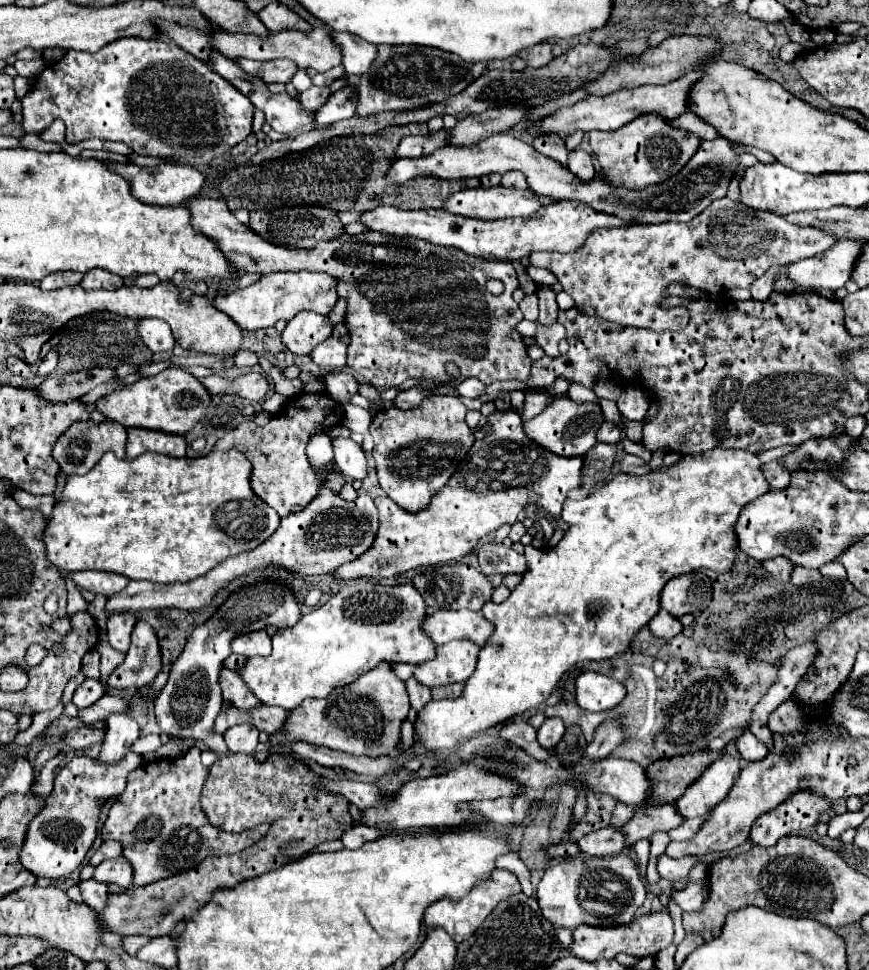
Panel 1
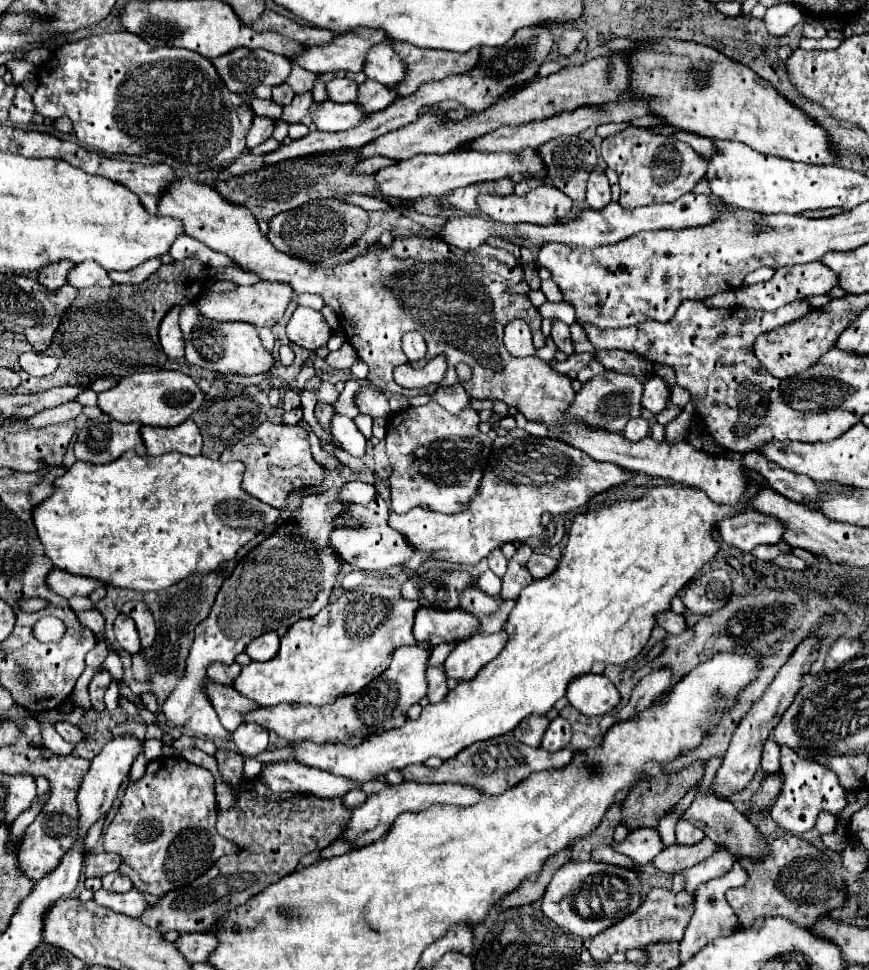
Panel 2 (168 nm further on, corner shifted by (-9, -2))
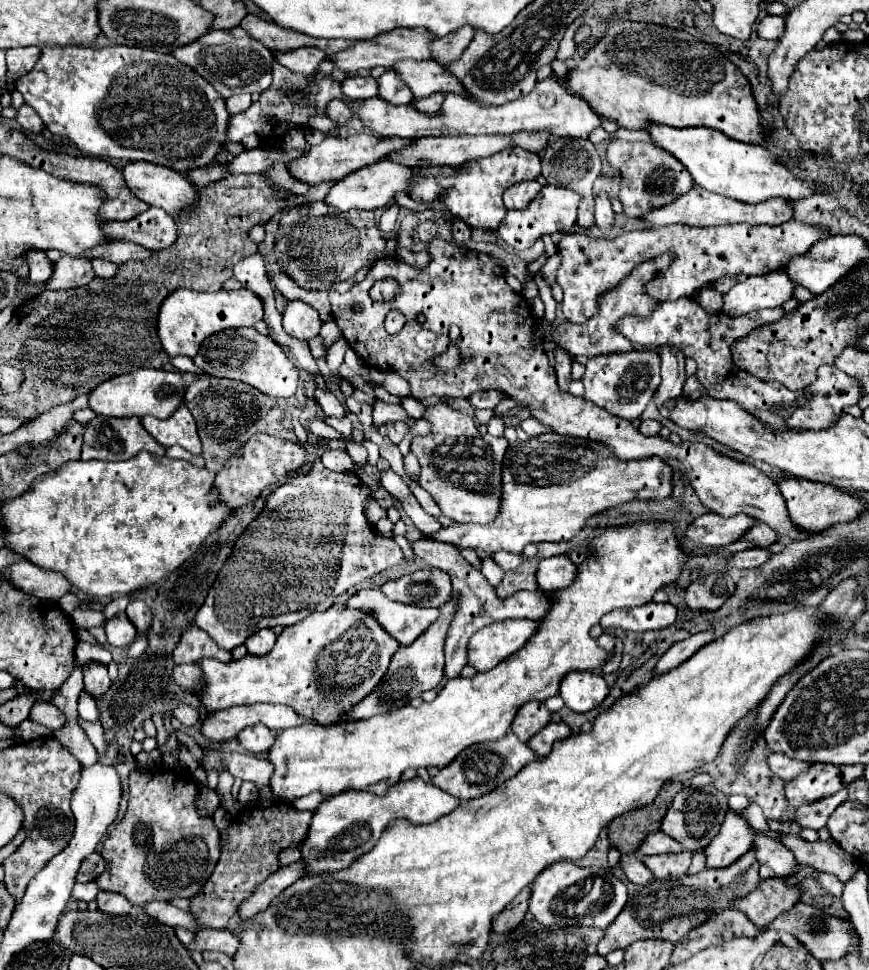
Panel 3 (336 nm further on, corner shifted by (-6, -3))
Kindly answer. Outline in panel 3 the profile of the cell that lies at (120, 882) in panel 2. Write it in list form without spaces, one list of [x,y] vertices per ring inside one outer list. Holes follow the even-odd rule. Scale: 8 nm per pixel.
[[[99,892],[97,894],[97,908],[111,916],[129,916],[133,912],[133,904],[115,892]]]

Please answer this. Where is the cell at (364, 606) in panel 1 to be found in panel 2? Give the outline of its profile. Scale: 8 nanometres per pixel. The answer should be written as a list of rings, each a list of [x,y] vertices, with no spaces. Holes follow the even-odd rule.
[[[396,587],[344,593],[334,603],[326,605],[316,617],[294,623],[282,637],[280,651],[272,661],[252,661],[242,667],[242,673],[234,681],[234,689],[262,707],[280,703],[334,703],[338,697],[356,693],[382,675],[398,647],[416,645],[412,625],[418,609],[420,603],[404,599]]]

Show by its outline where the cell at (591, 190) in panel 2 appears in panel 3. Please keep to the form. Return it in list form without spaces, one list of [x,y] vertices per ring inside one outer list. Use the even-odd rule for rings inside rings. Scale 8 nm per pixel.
[[[599,192],[595,198],[595,222],[601,230],[609,230],[615,222],[615,212],[611,210],[611,202],[605,192]]]

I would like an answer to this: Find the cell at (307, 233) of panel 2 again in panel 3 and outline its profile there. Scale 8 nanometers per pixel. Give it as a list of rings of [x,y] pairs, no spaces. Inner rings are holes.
[[[321,202],[283,212],[275,254],[281,264],[287,264],[285,274],[307,290],[329,290],[333,284],[351,280],[357,270],[371,262],[401,258],[397,250],[385,250],[385,238],[377,228],[375,212],[337,212],[337,208]]]

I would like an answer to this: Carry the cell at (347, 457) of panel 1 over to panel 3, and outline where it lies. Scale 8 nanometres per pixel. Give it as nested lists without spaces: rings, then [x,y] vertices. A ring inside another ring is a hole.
[[[315,388],[315,400],[319,402],[321,410],[329,416],[337,416],[337,418],[343,418],[345,416],[345,408],[343,404],[337,400],[335,392],[329,390],[329,388]]]

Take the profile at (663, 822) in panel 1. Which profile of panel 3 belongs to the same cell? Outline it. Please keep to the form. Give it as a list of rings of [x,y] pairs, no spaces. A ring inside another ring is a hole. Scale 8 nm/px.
[[[755,832],[753,850],[757,852],[757,860],[761,864],[761,878],[785,878],[799,870],[793,852],[773,838]]]

